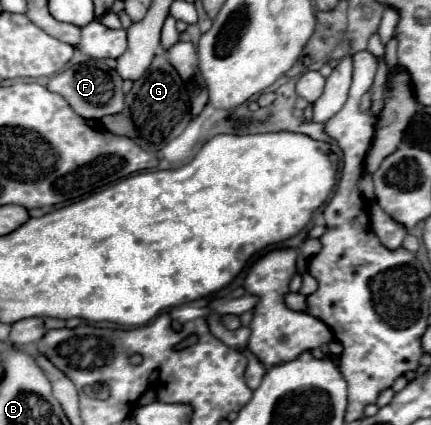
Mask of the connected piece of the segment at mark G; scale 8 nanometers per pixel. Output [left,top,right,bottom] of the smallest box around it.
[102,56,190,152]

